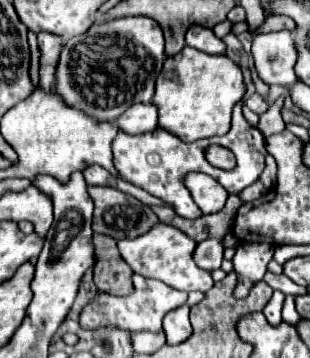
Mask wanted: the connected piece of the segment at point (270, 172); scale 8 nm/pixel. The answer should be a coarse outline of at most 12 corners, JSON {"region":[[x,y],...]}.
{"region":[[268,153],[266,169],[260,181],[266,189],[276,183],[276,161]]}

